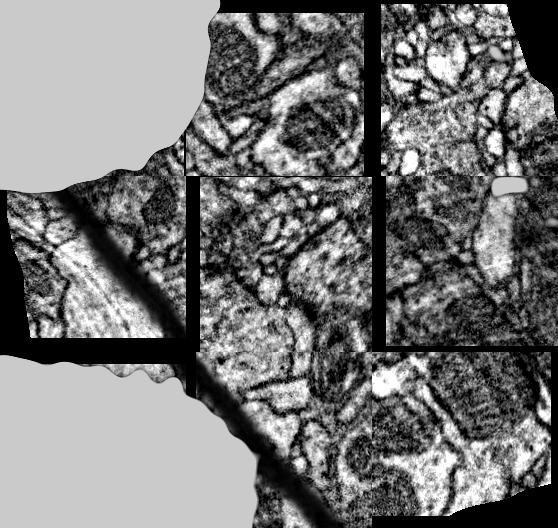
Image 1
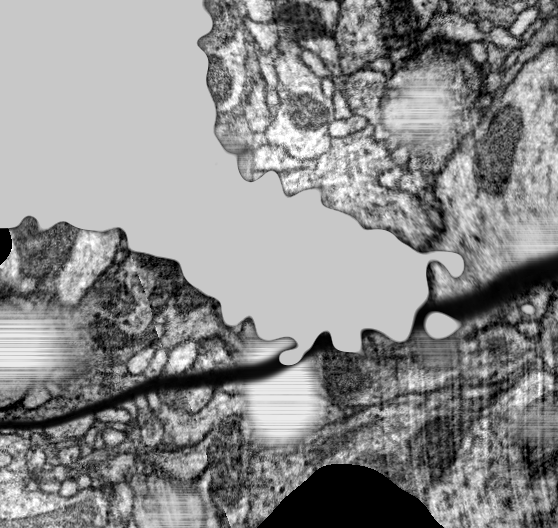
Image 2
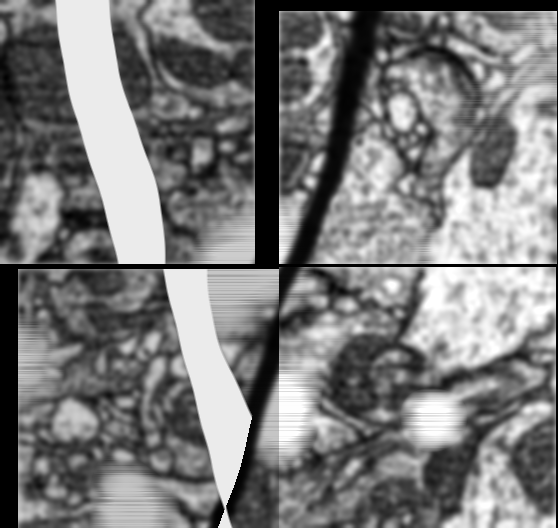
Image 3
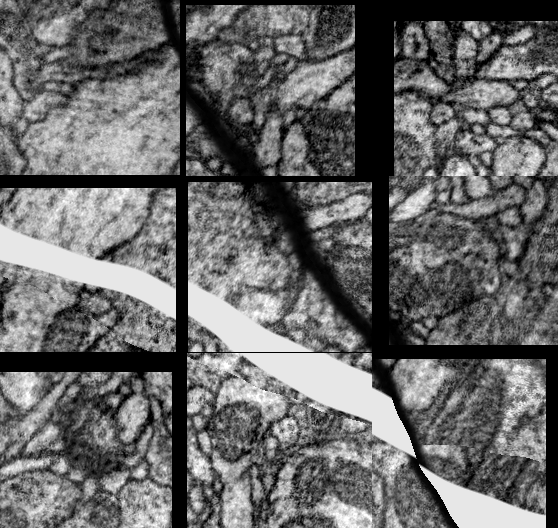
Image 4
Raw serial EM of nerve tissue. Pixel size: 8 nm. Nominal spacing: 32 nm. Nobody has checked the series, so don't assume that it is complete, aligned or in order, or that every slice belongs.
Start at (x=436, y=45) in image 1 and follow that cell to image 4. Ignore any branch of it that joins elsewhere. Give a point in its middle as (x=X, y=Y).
(x=519, y=158)

